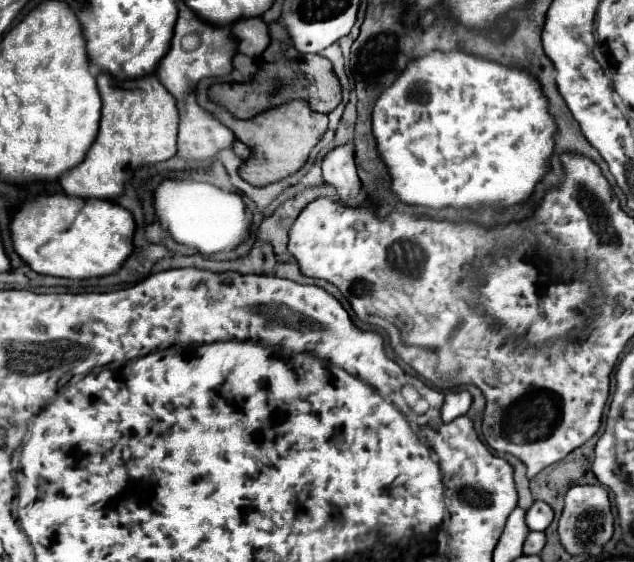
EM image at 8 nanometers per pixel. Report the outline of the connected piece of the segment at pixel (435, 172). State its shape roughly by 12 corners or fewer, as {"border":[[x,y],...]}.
{"border":[[412,61],[372,131],[392,191],[522,203],[556,129],[528,71]]}

